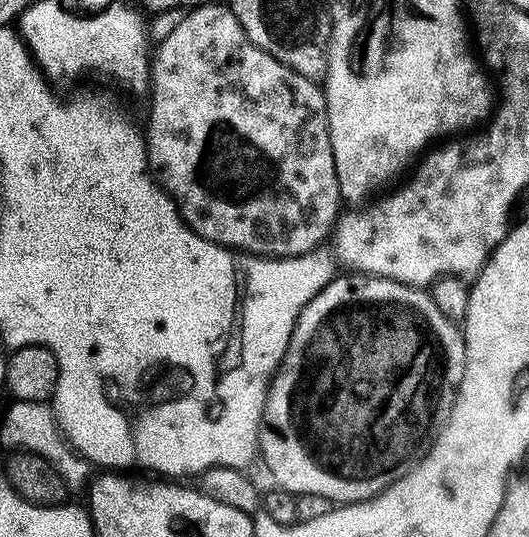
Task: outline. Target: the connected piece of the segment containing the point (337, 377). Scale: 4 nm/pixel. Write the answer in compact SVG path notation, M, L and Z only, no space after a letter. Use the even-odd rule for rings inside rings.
M355 272L333 277L332 281L302 308L296 321L290 344L284 353L280 367L276 369L272 385L268 387L268 401L264 403L264 421L260 432L259 453L268 465L277 487L293 496L313 494L322 496L336 504L367 502L380 494L390 484L394 484L410 468L414 468L428 455L436 442L436 437L444 431L444 426L452 419L452 409L456 395L460 393L460 381L464 375L464 335L457 323L447 319L438 310L431 293L418 286L407 286L389 278L374 278Z

